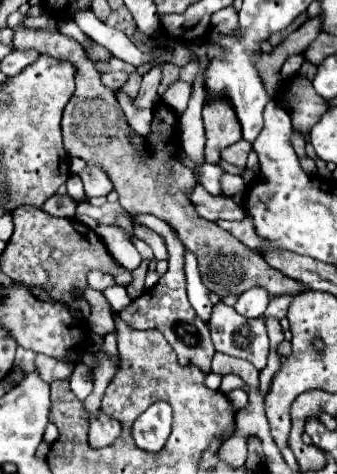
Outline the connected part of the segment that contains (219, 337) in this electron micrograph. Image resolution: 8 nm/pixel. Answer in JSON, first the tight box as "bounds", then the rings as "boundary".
{"bounds":[209,302,269,370],"boundary":[[[217,302],[213,306],[213,310],[211,310],[209,330],[211,330],[211,338],[213,338],[213,344],[215,344],[215,350],[225,352],[229,356],[245,358],[257,370],[261,370],[265,366],[267,352],[269,352],[269,336],[267,336],[267,326],[265,326],[263,318],[245,318],[233,306],[227,306],[225,302]]]}

